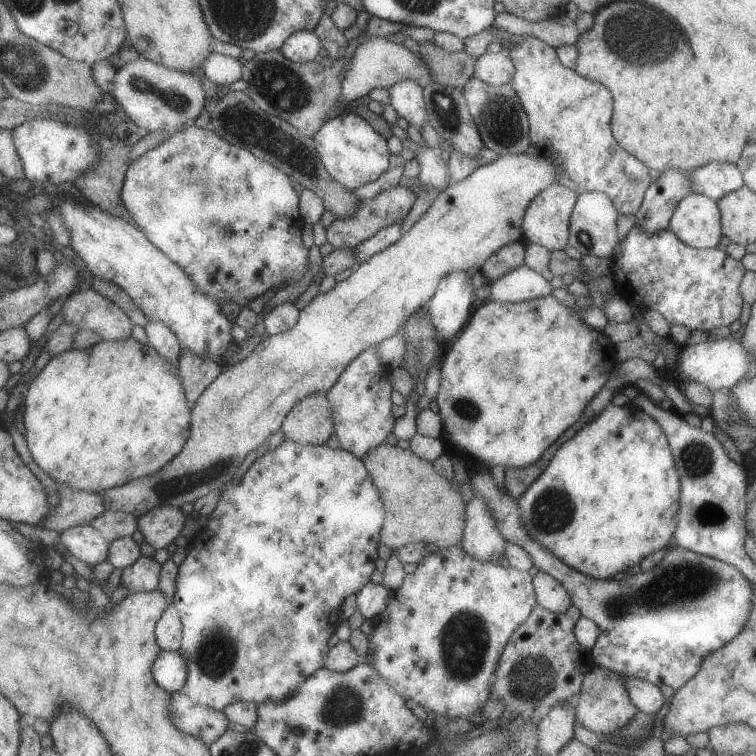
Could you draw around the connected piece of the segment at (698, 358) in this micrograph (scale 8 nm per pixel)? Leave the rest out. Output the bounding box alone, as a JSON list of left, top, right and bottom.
[678,336,750,389]

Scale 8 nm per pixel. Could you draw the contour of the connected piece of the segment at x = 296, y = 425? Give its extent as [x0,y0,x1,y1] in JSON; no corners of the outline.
[281,394,334,446]

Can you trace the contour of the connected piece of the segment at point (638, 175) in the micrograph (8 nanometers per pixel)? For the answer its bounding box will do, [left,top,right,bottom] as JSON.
[503,37,650,215]

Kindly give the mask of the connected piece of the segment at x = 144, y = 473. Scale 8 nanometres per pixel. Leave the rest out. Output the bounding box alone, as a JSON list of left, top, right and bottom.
[22,337,192,493]

